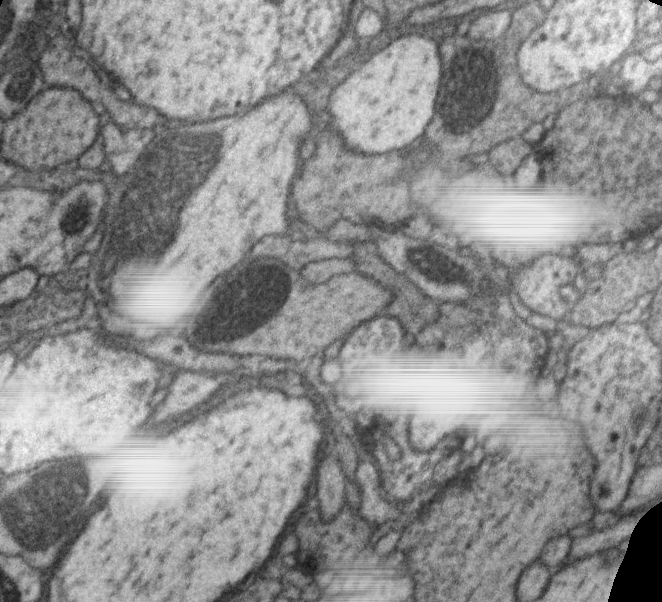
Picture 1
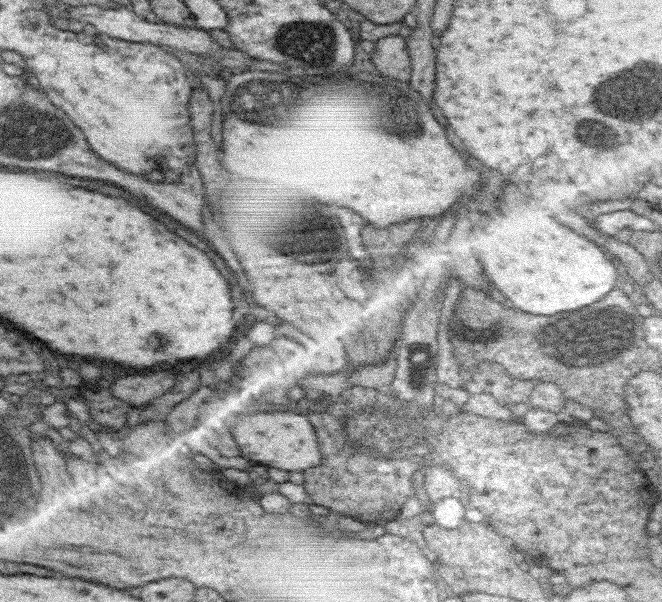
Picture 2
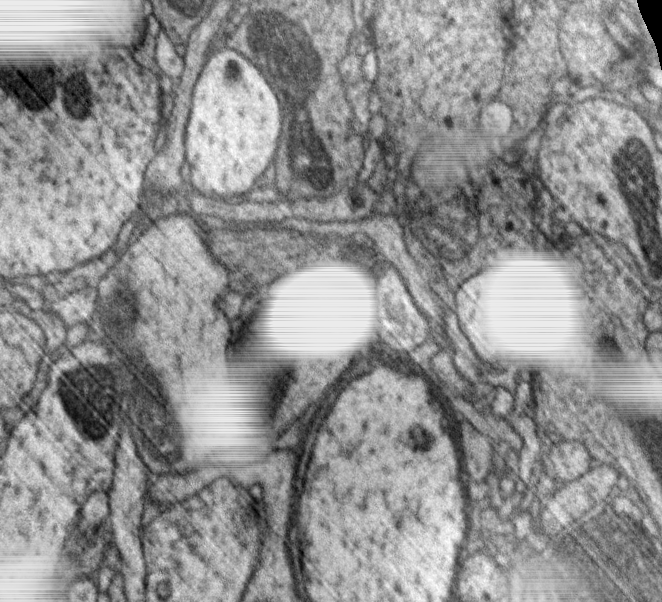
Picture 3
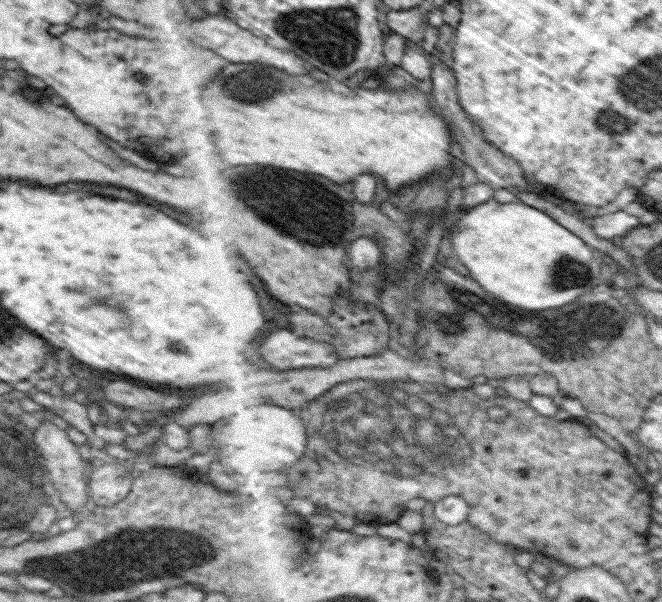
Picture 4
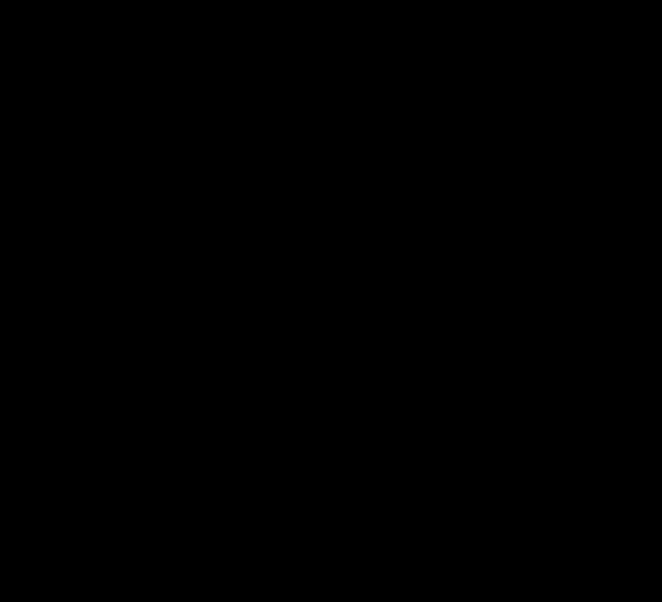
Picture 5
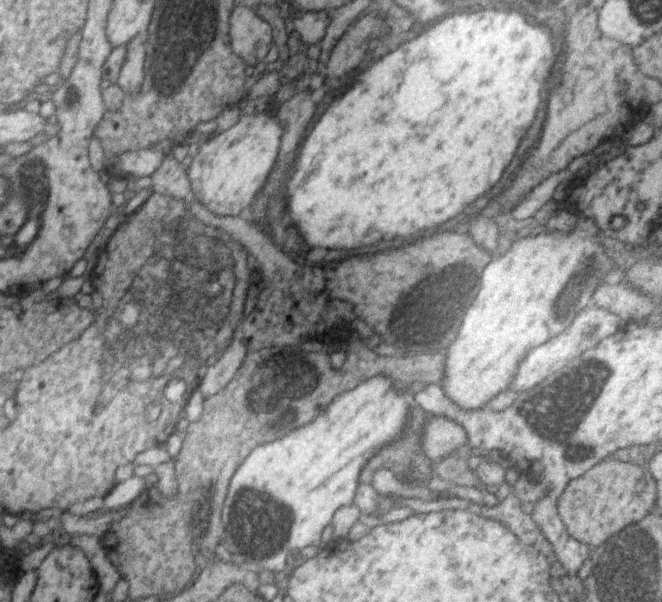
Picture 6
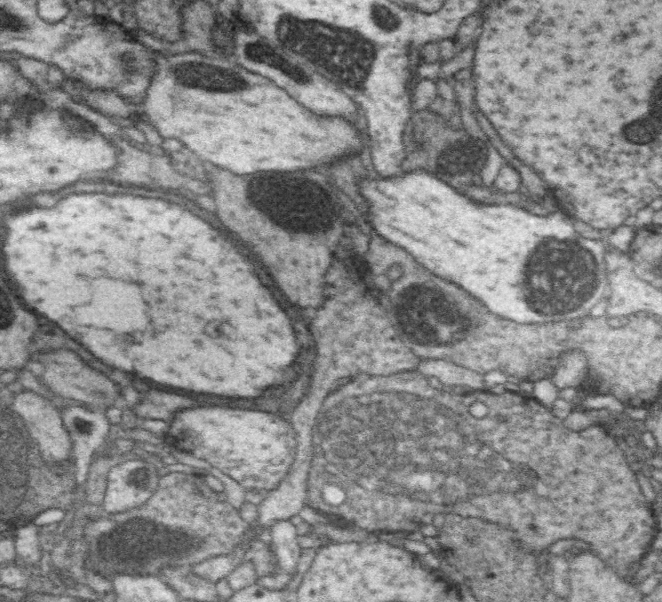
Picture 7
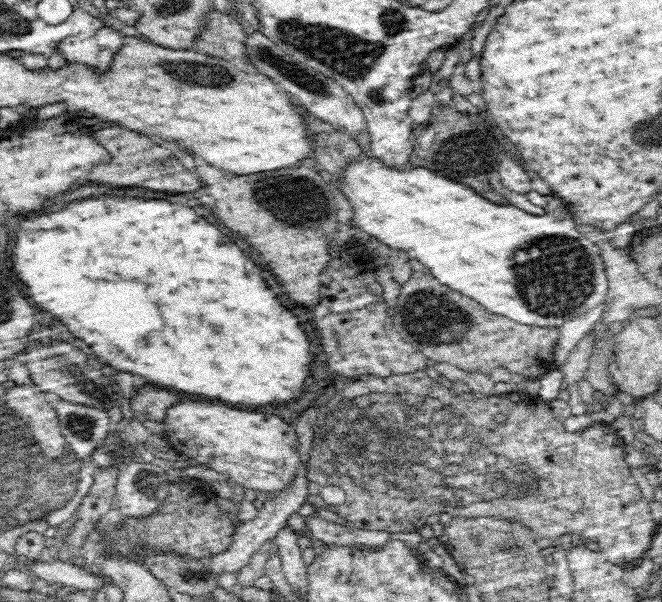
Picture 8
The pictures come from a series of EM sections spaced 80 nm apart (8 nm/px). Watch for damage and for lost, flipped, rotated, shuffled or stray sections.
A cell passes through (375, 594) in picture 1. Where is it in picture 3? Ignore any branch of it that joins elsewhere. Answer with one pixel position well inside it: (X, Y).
(570, 460)

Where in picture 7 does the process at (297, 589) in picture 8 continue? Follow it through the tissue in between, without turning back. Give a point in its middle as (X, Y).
(284, 534)

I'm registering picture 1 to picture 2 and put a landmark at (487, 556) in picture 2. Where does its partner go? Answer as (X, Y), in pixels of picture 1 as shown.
(628, 269)

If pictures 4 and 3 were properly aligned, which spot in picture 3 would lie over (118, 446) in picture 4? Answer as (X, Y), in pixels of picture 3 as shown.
(532, 457)

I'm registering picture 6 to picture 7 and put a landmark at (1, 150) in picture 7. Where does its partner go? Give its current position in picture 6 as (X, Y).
(602, 60)

